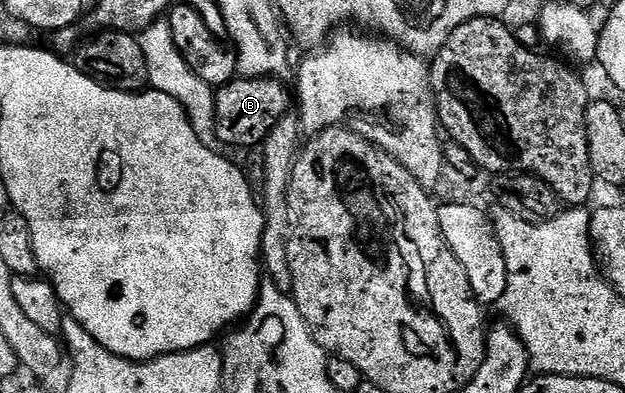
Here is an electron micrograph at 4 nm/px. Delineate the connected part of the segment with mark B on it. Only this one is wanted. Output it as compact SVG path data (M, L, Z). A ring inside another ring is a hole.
M239 76L227 85L217 86L214 94L216 119L214 136L220 142L231 145L234 149L250 149L253 145L261 146L270 137L274 128L282 122L292 109L292 93L281 89L281 84L270 79Z

